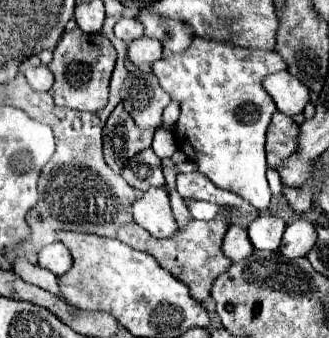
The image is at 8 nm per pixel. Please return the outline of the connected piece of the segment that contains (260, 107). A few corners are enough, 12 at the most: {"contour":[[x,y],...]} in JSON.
{"contour":[[195,37],[153,63],[177,147],[267,211],[275,51]]}

